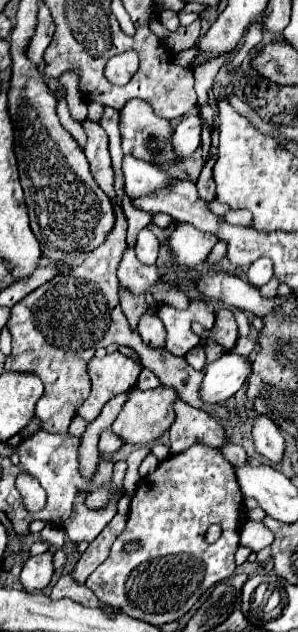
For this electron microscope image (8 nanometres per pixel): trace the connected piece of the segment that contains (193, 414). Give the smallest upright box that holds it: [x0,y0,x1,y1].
[169,398,227,454]

